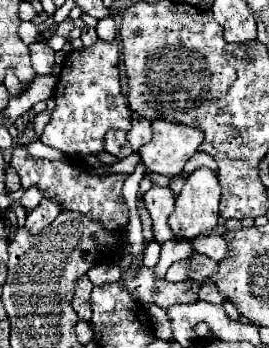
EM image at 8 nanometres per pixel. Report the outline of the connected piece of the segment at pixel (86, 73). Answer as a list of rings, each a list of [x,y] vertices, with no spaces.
[[[98,40],[94,46],[74,50],[66,56],[58,84],[54,90],[56,108],[52,120],[46,124],[40,140],[42,144],[56,148],[68,156],[84,158],[104,150],[104,136],[112,128],[128,130],[132,124],[132,112],[122,96],[120,72],[118,72],[118,46],[116,42]]]

